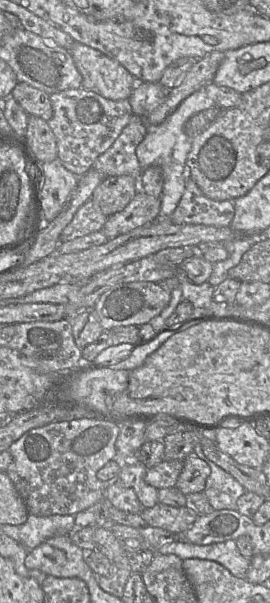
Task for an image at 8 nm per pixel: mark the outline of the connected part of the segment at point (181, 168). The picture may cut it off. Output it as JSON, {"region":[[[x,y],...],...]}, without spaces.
{"region":[[[201,88],[180,102],[177,108],[159,125],[150,126],[147,134],[136,148],[136,156],[142,169],[149,166],[159,166],[163,170],[164,184],[160,197],[160,213],[164,218],[169,218],[177,207],[187,180],[186,157],[191,149],[192,139],[185,133],[186,122],[196,113],[208,109],[214,102]]]}

